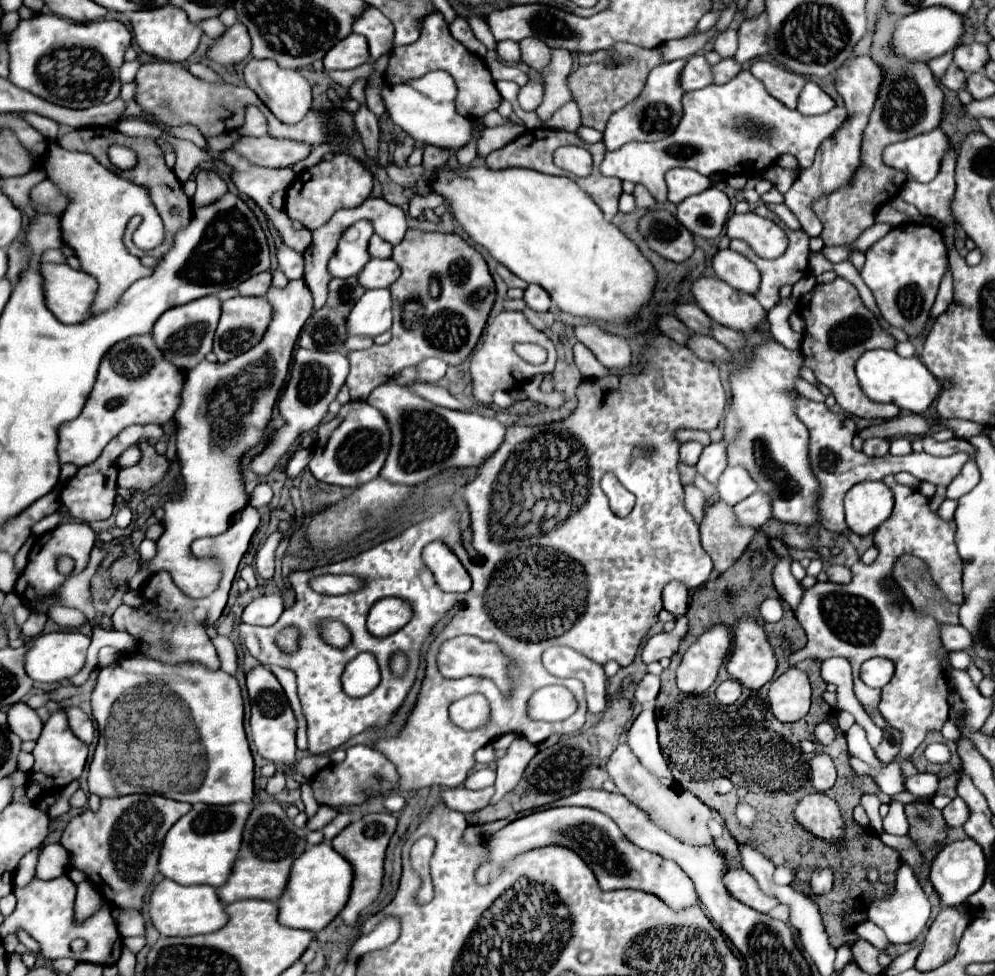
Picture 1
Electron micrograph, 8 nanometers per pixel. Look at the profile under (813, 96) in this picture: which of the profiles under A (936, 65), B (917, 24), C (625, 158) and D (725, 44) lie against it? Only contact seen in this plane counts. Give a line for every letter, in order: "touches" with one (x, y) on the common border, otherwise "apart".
A: apart
B: apart
C: touches (814, 114)
D: apart

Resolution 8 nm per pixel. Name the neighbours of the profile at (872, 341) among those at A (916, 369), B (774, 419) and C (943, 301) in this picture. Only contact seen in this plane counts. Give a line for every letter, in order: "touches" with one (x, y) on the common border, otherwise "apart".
A: touches (860, 383)
B: touches (803, 356)
C: apart

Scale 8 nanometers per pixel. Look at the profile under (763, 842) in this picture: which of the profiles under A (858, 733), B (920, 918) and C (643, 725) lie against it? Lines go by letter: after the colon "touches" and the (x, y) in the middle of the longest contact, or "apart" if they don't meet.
A: touches (847, 744)
B: touches (892, 890)
C: touches (659, 745)

